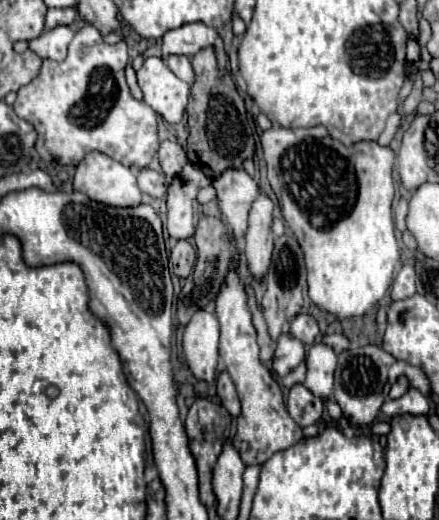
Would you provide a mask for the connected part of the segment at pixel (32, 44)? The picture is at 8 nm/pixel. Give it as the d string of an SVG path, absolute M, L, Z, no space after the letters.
M67 25L55 27L53 31L45 31L39 37L29 41L29 49L35 51L41 59L53 59L53 61L61 61L67 55L67 47L73 39L73 29Z

